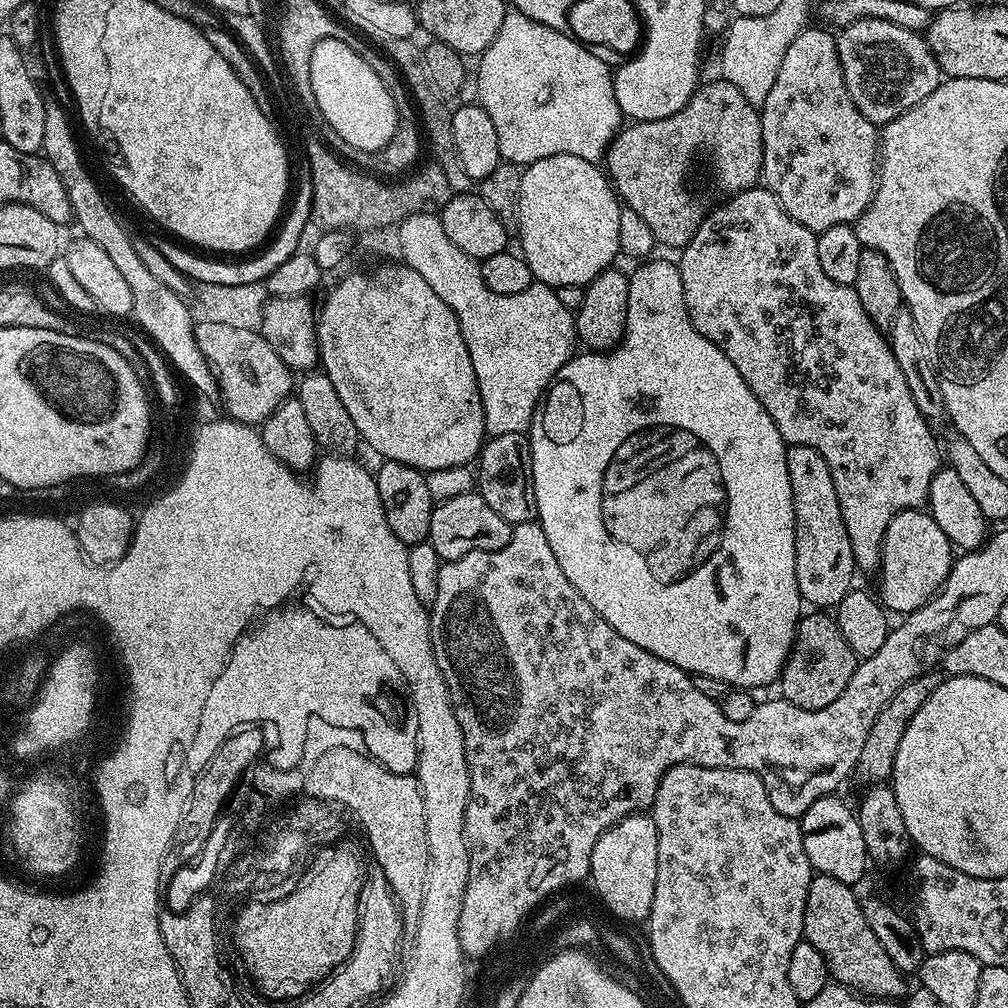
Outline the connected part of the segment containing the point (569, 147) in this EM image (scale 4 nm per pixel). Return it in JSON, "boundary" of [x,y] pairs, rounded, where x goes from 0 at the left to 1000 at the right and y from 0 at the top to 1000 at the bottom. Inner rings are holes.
{"boundary":[[[511,10],[501,11],[490,42],[474,57],[471,95],[490,120],[490,129],[494,129],[497,160],[523,165],[559,151],[588,161],[600,158],[604,143],[617,126],[617,116],[613,97],[609,97],[608,68],[603,68],[594,54],[563,31],[538,26],[538,22],[530,22],[530,18]]]}

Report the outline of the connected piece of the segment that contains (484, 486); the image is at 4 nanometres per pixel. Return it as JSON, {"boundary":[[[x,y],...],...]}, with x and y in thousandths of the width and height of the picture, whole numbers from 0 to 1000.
{"boundary":[[[519,429],[494,431],[481,436],[474,453],[474,487],[483,500],[497,514],[509,522],[526,520],[533,515],[530,494],[530,474],[528,473],[528,447],[524,434]]]}

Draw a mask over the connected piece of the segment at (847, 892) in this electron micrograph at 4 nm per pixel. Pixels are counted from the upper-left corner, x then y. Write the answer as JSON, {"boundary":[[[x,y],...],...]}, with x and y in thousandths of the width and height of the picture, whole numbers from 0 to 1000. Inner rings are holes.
{"boundary":[[[813,867],[807,868],[804,875],[804,883],[800,891],[800,907],[798,908],[798,932],[815,946],[815,950],[821,959],[822,969],[828,975],[836,976],[839,980],[853,985],[862,990],[872,990],[875,992],[884,992],[898,987],[897,980],[898,969],[888,960],[883,952],[879,942],[875,940],[871,932],[856,911],[854,890],[849,889],[850,882],[839,875],[831,875],[831,871],[823,871]]]}

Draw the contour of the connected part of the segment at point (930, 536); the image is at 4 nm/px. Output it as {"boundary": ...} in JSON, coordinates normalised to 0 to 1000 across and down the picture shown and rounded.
{"boundary":[[[904,504],[891,509],[883,522],[879,522],[873,547],[873,598],[885,609],[900,609],[911,605],[933,586],[945,559],[946,541],[938,534],[938,530],[935,530],[935,522],[927,518],[924,508]]]}

